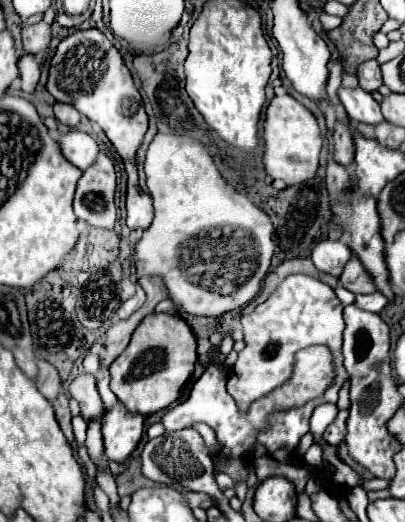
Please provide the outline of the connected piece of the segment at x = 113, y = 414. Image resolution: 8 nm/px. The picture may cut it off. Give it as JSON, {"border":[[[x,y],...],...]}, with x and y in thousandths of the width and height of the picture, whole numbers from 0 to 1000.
{"border":[[[294,768],[264,791],[254,791],[249,826],[259,849],[259,875],[304,887],[348,845],[353,807],[353,795],[319,791]]]}

